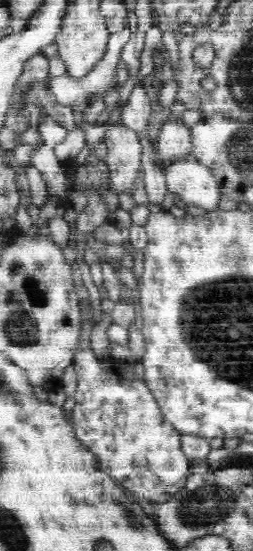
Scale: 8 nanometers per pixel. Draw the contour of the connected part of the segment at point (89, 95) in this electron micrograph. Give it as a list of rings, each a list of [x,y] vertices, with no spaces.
[[[128,28],[110,35],[106,53],[96,65],[93,67],[93,75],[89,77],[84,77],[80,79],[74,79],[66,74],[62,76],[52,76],[50,78],[48,88],[52,93],[57,97],[57,100],[65,106],[68,106],[69,109],[73,111],[81,111],[83,114],[88,111],[91,107],[96,105],[100,106],[103,97],[106,97],[107,93],[110,91],[116,91],[118,89],[118,80],[114,78],[117,72],[118,61],[121,59],[121,52],[124,48],[124,45],[130,40],[132,32]]]

